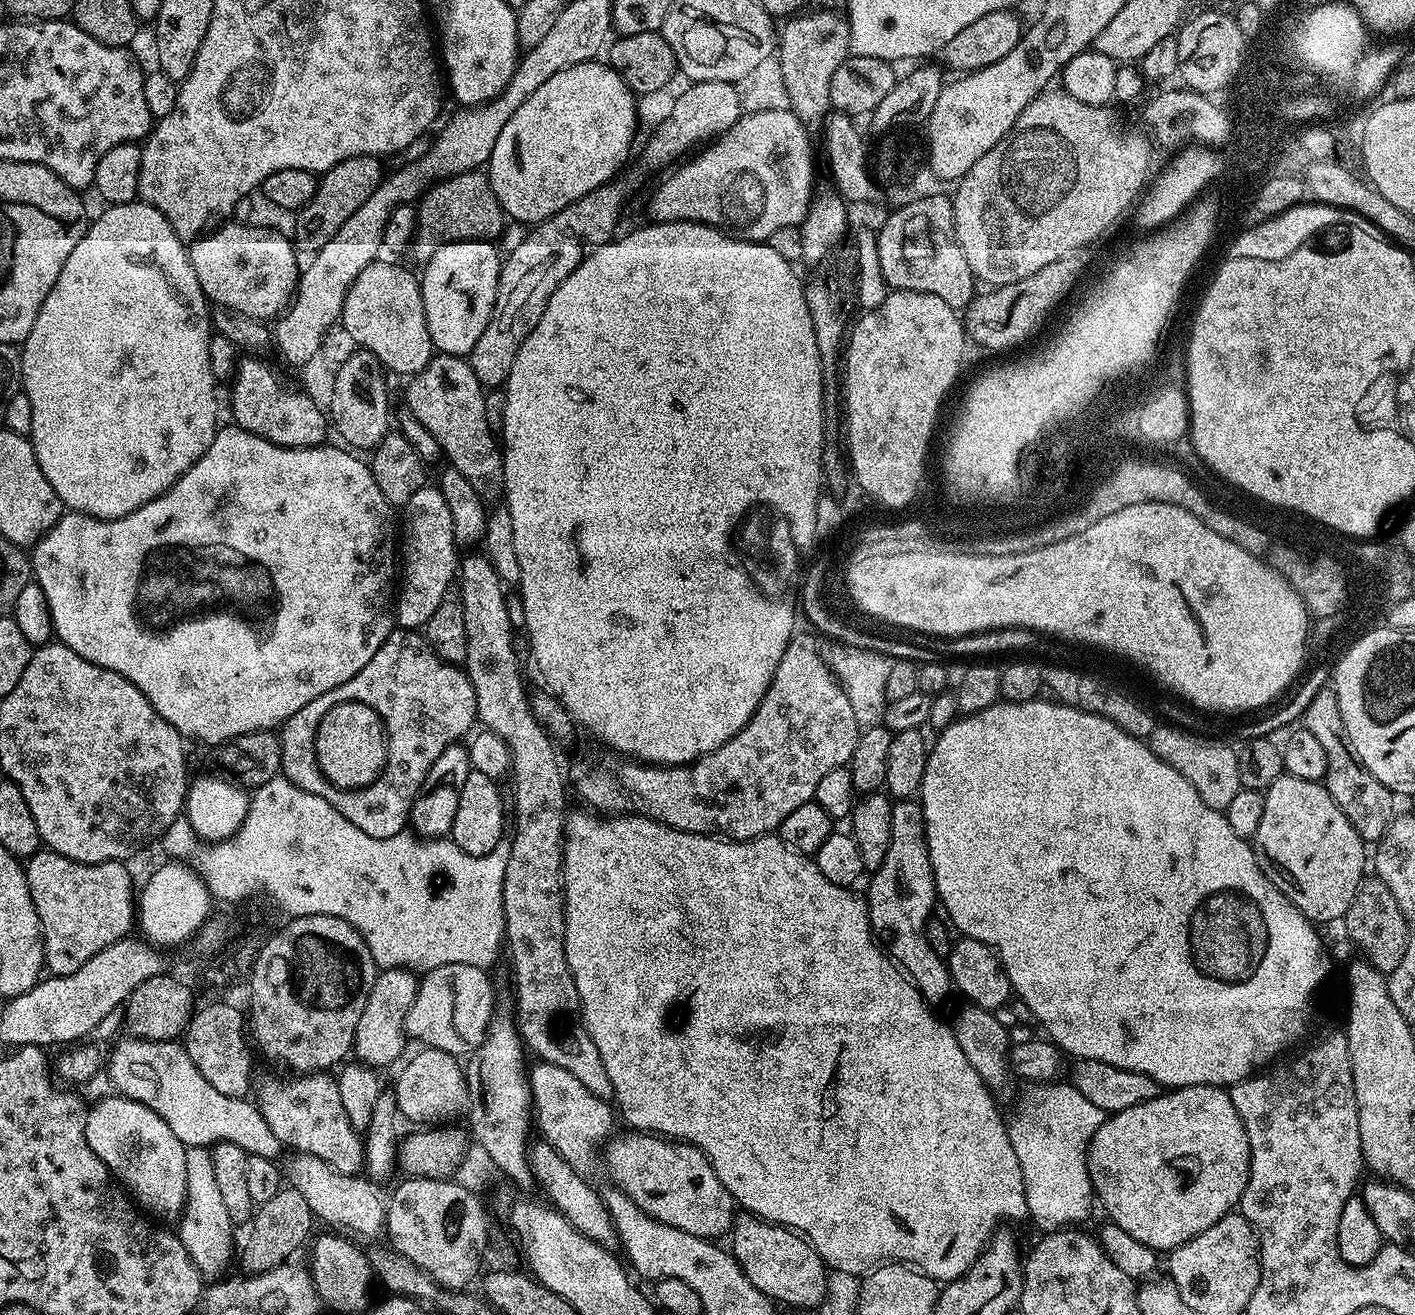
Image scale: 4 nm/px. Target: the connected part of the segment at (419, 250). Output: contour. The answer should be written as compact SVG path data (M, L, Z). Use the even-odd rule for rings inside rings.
M483 171L447 176L431 185L418 201L416 235L410 248L411 255L416 255L420 262L426 262L441 244L463 240L495 241L495 236L504 228L504 220L506 221L506 213L500 207Z

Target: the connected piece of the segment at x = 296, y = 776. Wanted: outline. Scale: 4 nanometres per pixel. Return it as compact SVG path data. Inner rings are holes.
M397 627L386 642L382 642L378 654L374 654L350 682L342 682L342 686L314 698L314 702L302 706L302 710L283 725L279 733L282 772L302 790L326 798L338 814L350 818L350 822L354 822L358 830L370 834L370 838L390 838L409 827L412 803L438 754L451 744L461 743L476 723L474 686L470 686L470 678L463 667L445 663L419 631ZM348 698L362 698L380 710L378 726L382 748L392 748L394 756L390 756L386 776L374 784L374 788L364 794L344 796L320 778L324 774L320 754L324 756L326 750L326 710L334 702Z

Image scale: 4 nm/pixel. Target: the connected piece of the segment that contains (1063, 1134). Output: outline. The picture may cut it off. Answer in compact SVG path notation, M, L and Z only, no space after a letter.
M1049 1082L1029 1087L1029 1092L1020 1100L1017 1112L1007 1121L1008 1137L1018 1154L1018 1166L1022 1166L1022 1178L1026 1190L1028 1216L1036 1219L1036 1224L1045 1233L1059 1232L1069 1226L1080 1226L1094 1208L1092 1179L1088 1173L1088 1143L1093 1134L1102 1126L1106 1114L1088 1101L1071 1083Z

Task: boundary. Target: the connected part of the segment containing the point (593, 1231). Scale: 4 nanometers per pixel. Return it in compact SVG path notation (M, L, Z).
M543 1138L537 1139L537 1144L535 1141L529 1147L528 1161L535 1187L537 1189L540 1187L548 1195L545 1196L547 1203L551 1204L561 1216L564 1216L566 1222L574 1226L574 1230L586 1234L586 1238L590 1238L595 1244L612 1246L617 1243L616 1228L612 1225L612 1219L604 1205L603 1195L599 1191L595 1192L584 1181L585 1177L574 1170L570 1162L566 1162L566 1158L558 1154L558 1150L554 1150L554 1146L550 1146Z

